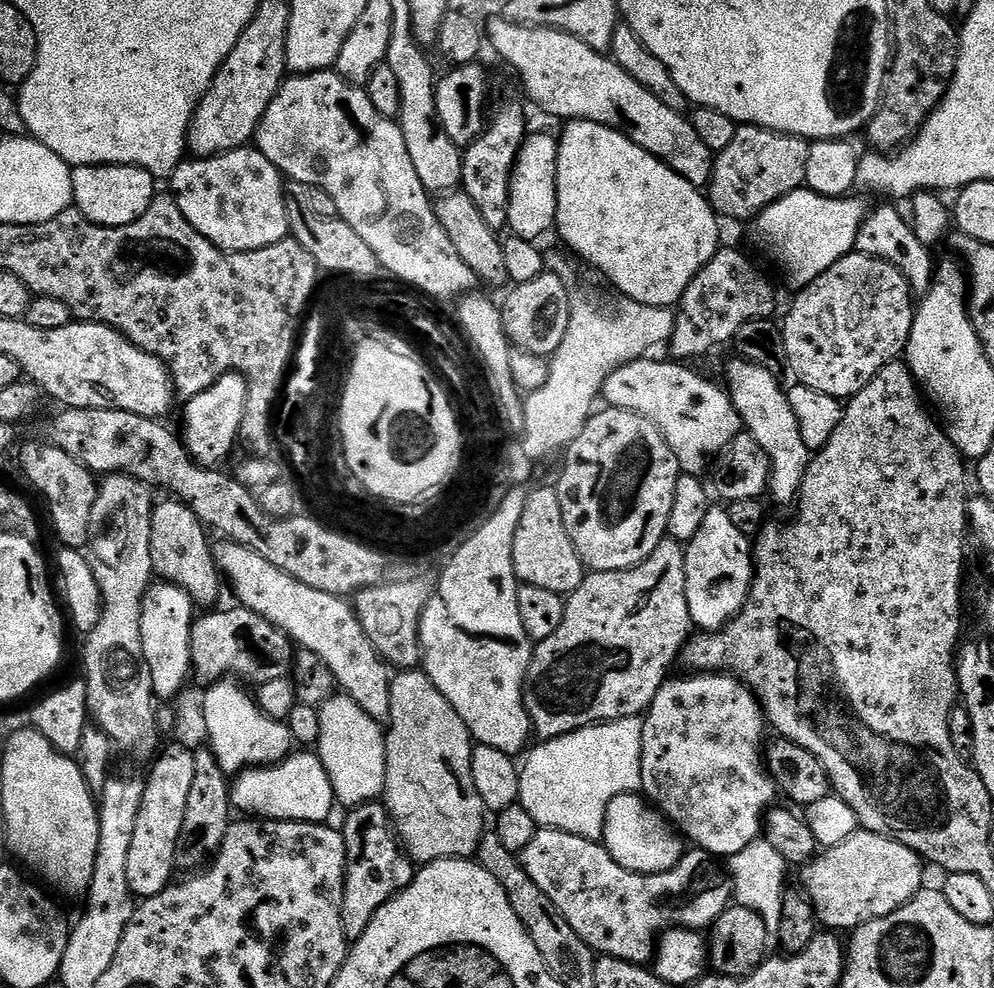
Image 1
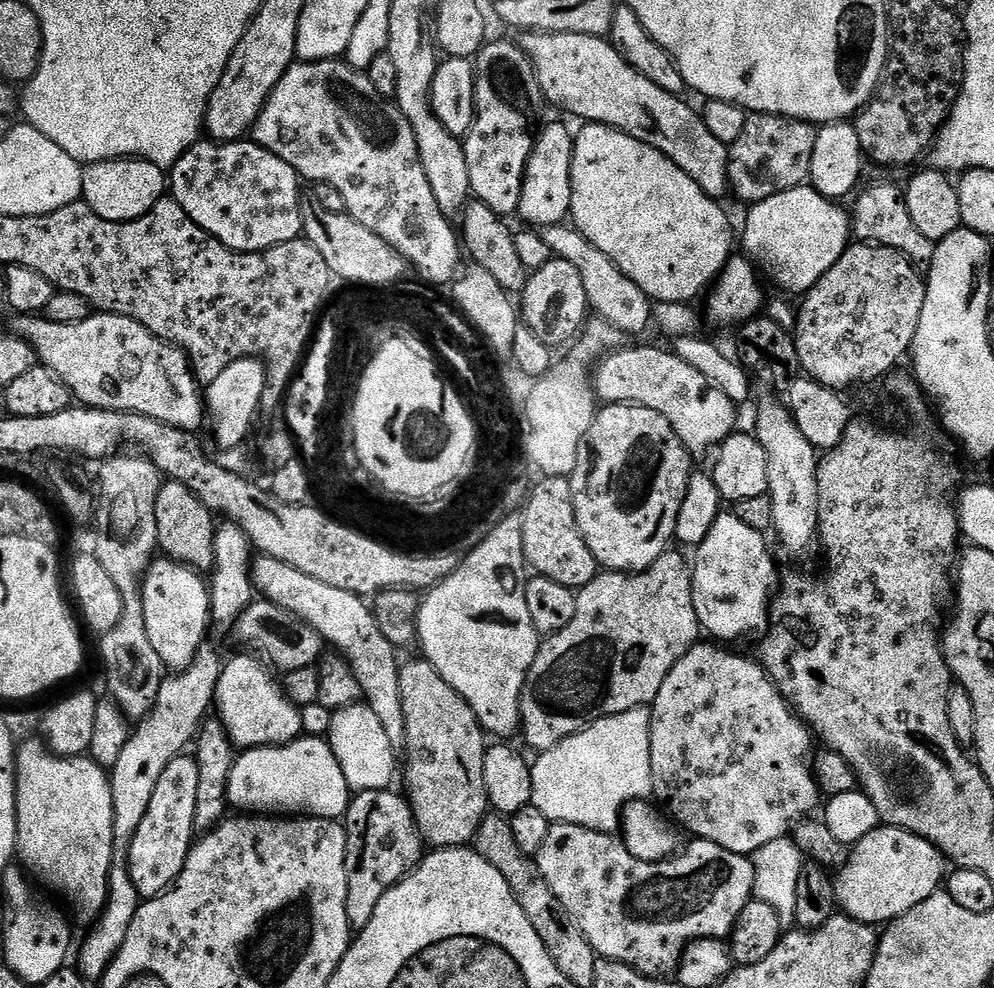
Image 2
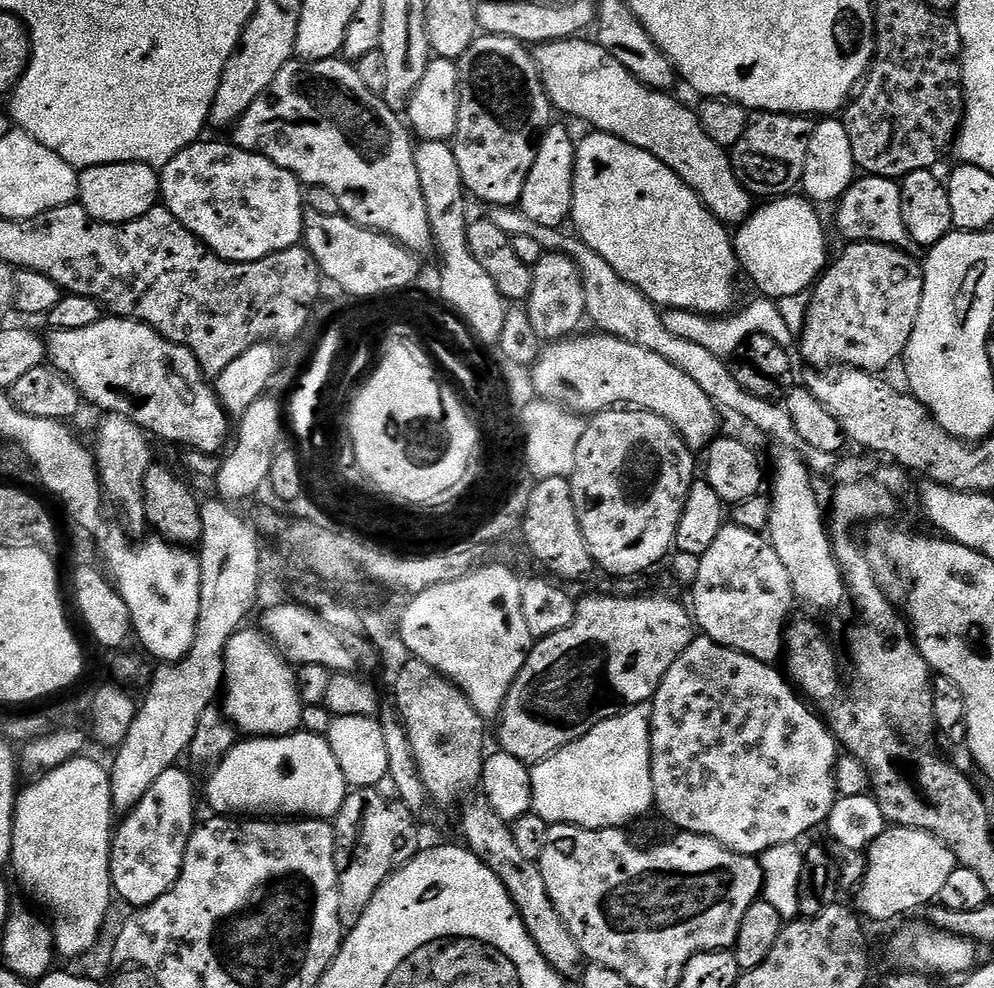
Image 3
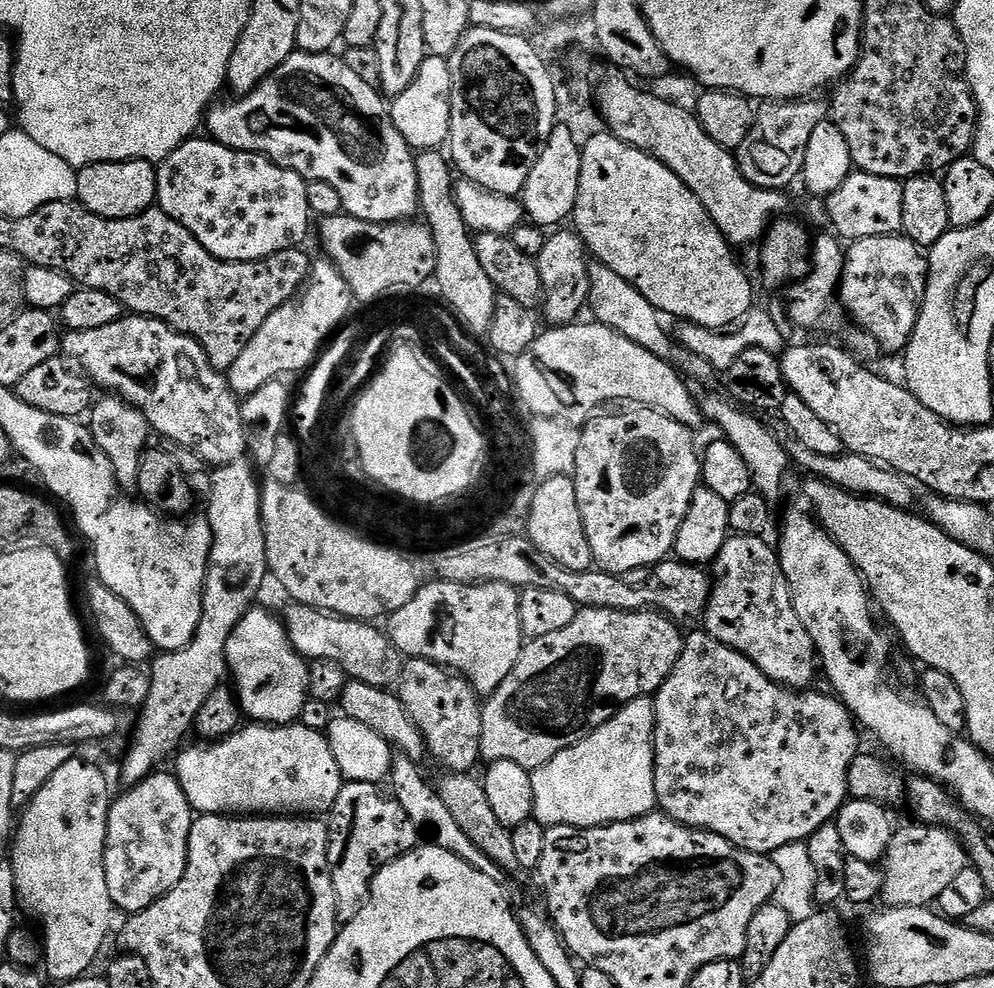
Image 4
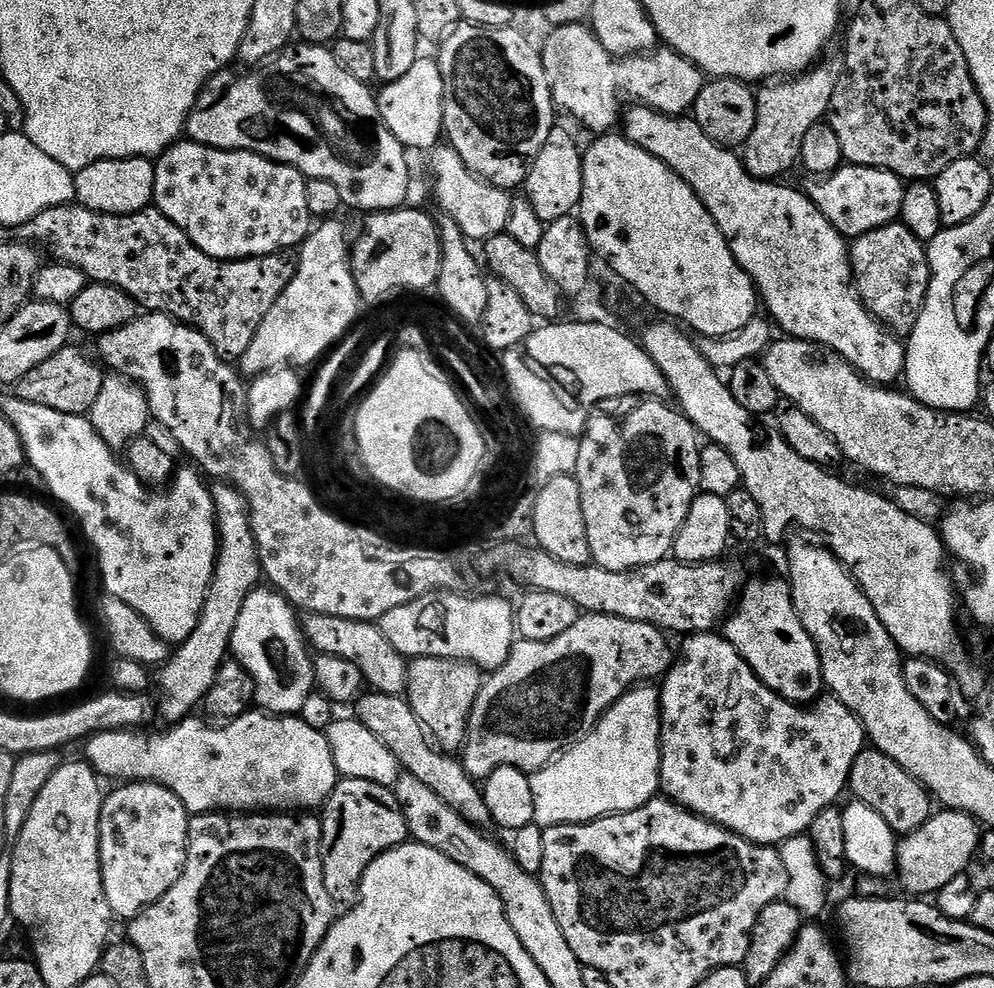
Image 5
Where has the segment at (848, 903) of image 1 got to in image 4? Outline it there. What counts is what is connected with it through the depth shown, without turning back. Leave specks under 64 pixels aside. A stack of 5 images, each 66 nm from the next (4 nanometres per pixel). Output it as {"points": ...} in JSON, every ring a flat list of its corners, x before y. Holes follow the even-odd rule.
{"points":[[919,822,913,823,913,828,904,828,893,831,892,840,889,842,886,863,888,868,883,869,884,889,882,893,883,903,890,908,923,908,937,903,942,890,949,888,955,880,969,867,968,851,960,843,955,832,947,828,938,828]]}

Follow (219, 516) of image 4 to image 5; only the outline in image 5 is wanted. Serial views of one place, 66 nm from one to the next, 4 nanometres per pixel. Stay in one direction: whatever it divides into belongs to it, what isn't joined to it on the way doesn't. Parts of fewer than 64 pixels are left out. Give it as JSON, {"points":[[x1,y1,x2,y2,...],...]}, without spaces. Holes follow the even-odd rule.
{"points":[[220,482,212,488,212,497,216,507,216,530,218,533,218,547,216,550,216,569,212,575,212,587,208,589,208,597,204,603,204,609,200,615,198,626,194,626,194,634,175,649,167,664,159,669,158,688,164,691,164,697,158,700,158,712,161,717,172,720,168,722,181,722,193,715,195,708,203,705,210,686,214,686,214,678,218,678,218,670,229,659,232,647,232,635,234,626,238,626,238,614,242,614,242,606,246,598,261,583,260,555,254,538,254,530,250,526,248,517,248,501,239,488,228,482]]}

